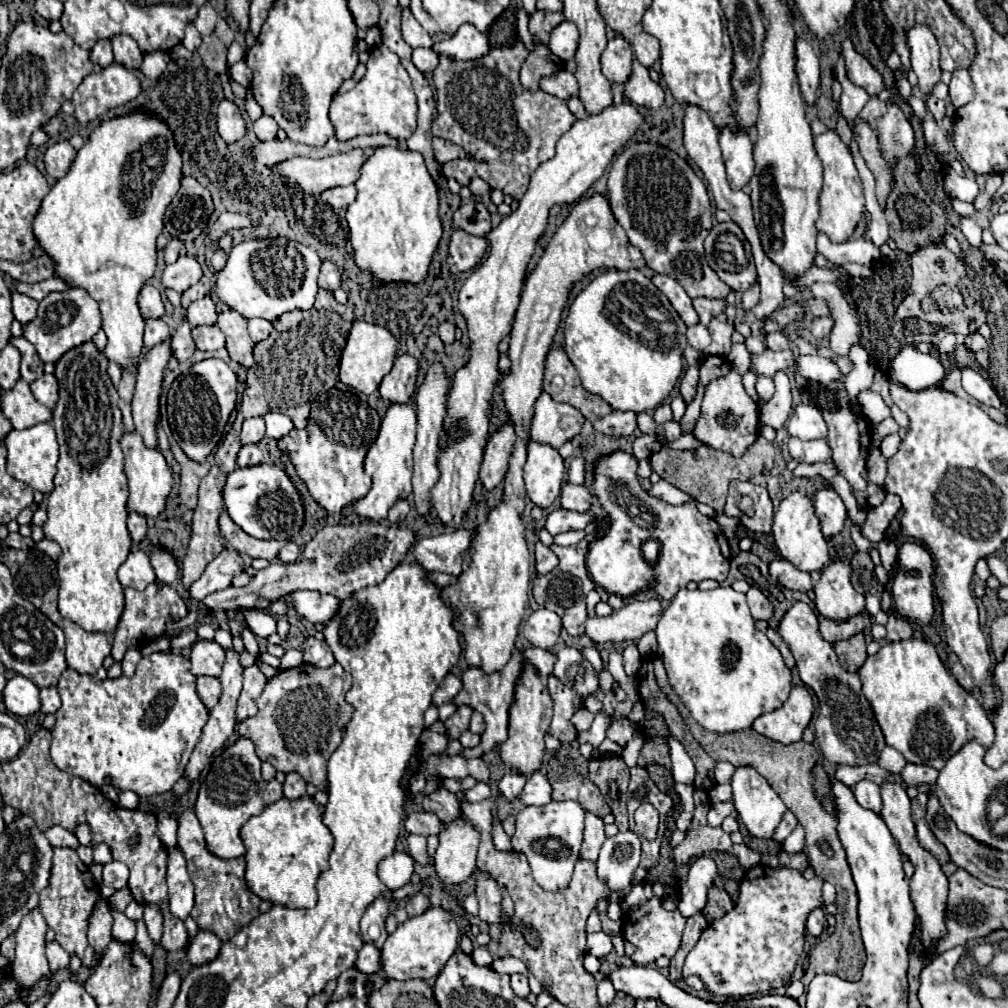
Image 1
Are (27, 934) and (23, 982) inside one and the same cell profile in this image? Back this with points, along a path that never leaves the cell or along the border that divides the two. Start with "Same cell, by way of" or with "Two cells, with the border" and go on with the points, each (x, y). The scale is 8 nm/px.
Same cell, by way of (24, 958)

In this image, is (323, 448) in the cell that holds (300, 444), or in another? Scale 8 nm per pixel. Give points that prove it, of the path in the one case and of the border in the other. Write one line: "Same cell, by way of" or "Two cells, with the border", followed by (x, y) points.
Same cell, by way of (304, 447)

